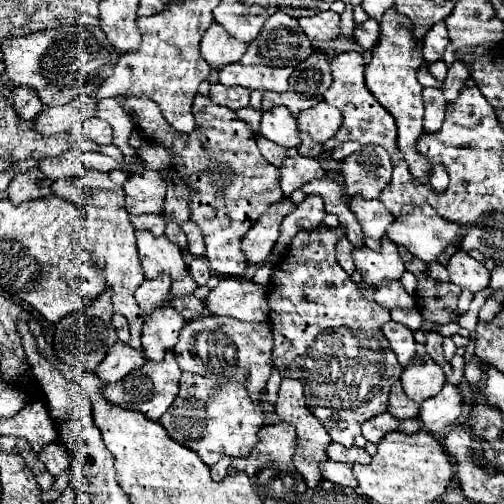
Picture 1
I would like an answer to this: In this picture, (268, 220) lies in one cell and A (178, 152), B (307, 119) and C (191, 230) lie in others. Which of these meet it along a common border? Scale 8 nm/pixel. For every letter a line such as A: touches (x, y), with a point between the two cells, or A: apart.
A: touches (251, 227)
B: apart
C: apart

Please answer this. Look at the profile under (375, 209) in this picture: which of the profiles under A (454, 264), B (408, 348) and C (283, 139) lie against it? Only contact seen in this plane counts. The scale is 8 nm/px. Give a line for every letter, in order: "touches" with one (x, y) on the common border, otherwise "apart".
A: apart
B: apart
C: apart

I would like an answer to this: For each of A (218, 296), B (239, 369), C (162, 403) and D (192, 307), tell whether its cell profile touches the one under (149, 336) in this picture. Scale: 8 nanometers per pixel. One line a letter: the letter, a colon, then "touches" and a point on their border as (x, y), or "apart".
A: apart
B: touches (178, 336)
C: touches (154, 360)
D: touches (178, 311)

